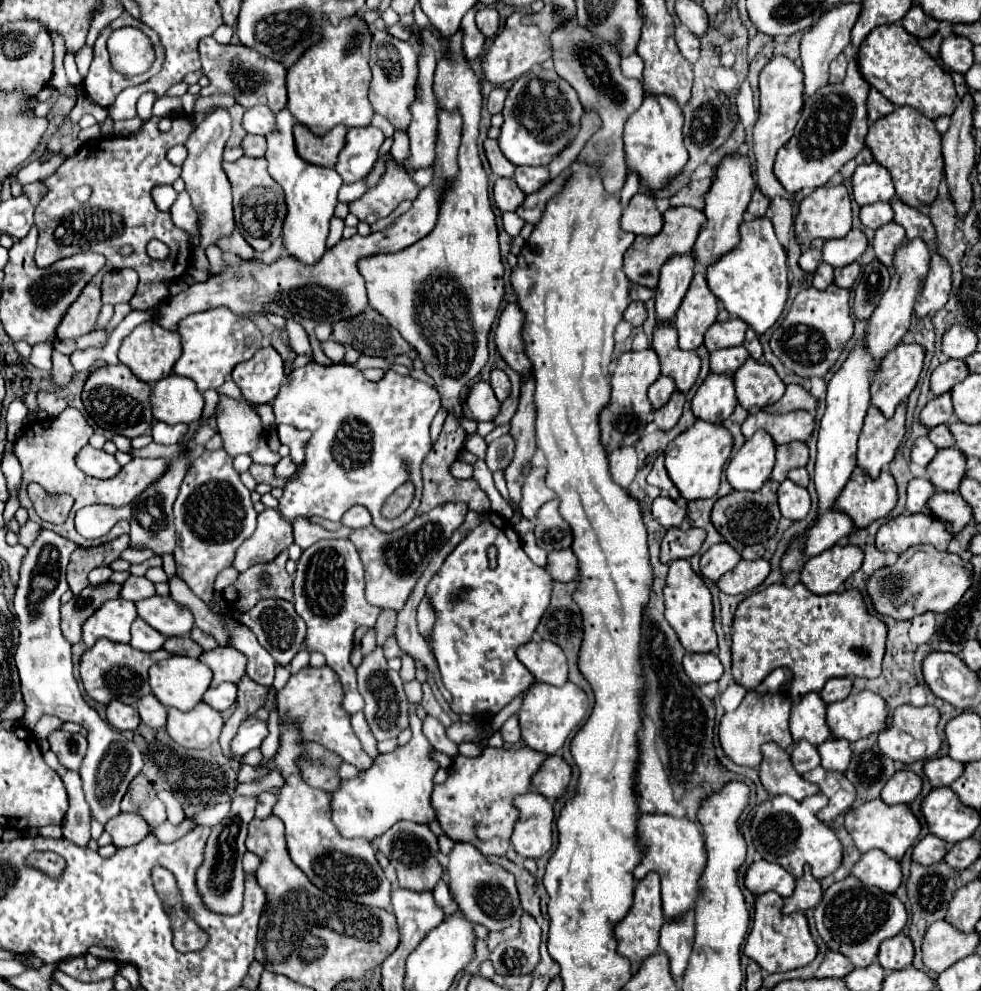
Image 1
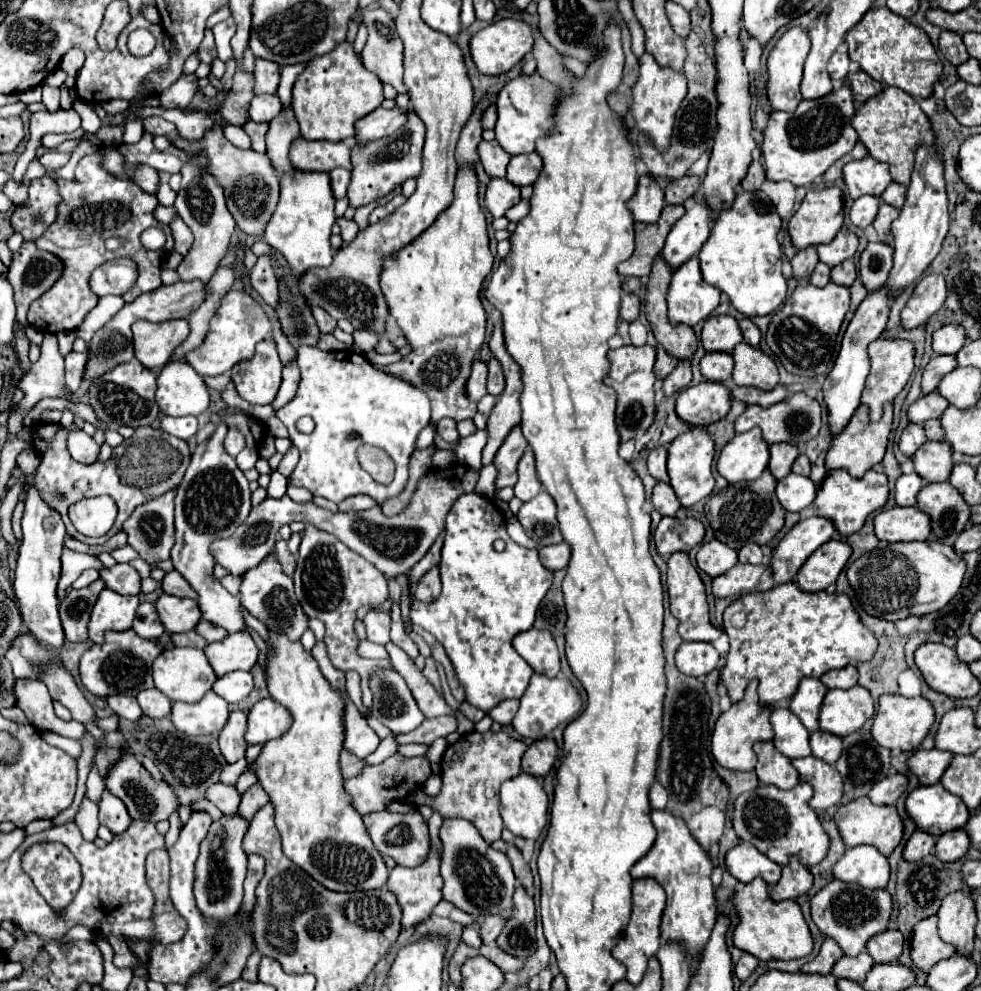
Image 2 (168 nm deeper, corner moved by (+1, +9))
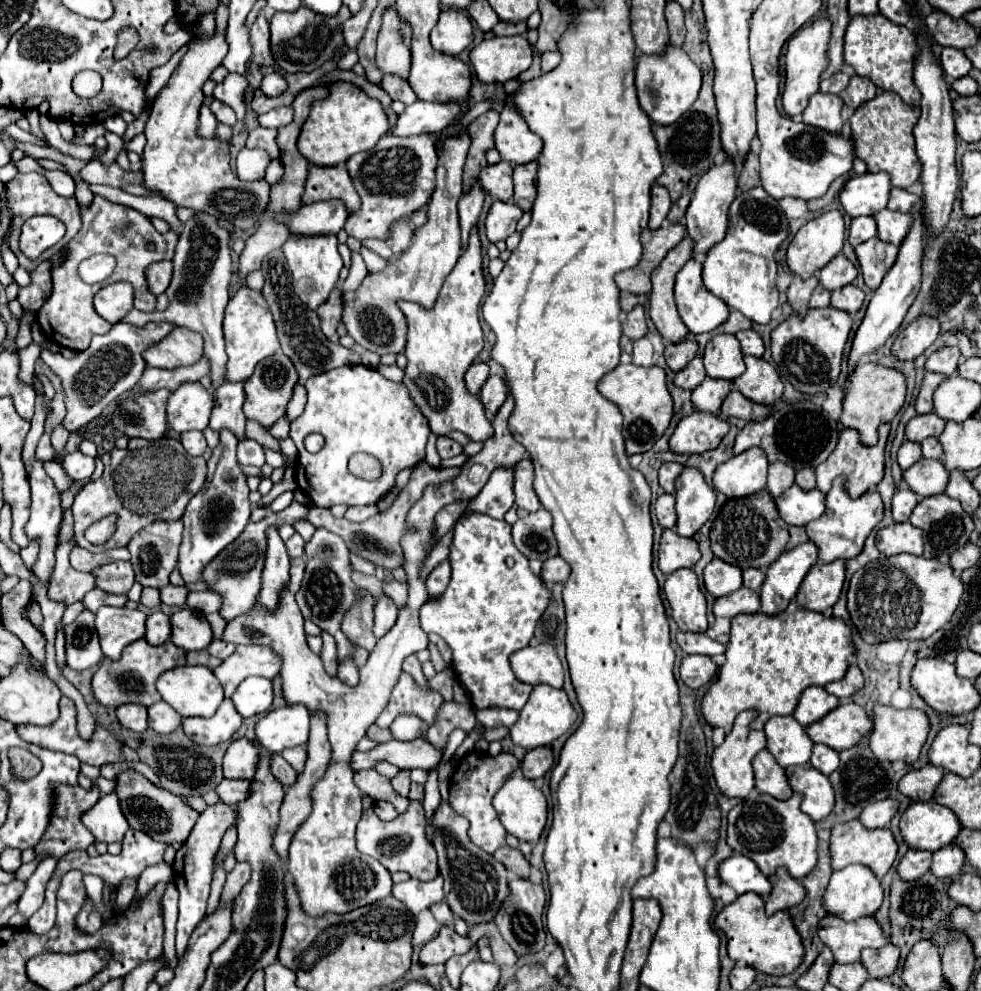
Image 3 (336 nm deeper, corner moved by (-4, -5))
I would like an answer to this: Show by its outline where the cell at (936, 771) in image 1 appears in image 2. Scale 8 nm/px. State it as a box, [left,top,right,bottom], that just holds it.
[908,748,954,786]

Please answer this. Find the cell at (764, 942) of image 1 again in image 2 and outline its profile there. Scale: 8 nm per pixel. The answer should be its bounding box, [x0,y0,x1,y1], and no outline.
[732,878,812,960]

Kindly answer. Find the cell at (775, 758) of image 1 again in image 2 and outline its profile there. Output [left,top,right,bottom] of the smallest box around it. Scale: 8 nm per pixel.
[754,742,800,790]

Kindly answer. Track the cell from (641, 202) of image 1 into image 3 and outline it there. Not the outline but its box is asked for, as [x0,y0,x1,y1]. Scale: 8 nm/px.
[649,184,671,230]

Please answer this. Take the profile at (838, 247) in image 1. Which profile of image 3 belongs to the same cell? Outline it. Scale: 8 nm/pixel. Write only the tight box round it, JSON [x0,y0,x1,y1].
[819,254,857,290]

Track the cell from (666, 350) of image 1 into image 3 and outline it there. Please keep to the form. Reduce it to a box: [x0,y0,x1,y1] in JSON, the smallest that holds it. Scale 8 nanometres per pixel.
[649,236,693,344]

